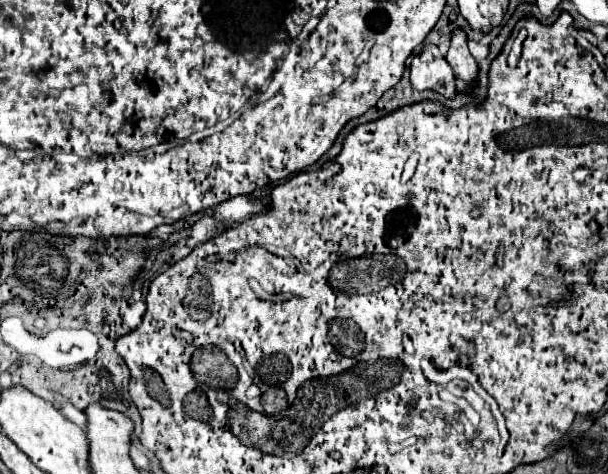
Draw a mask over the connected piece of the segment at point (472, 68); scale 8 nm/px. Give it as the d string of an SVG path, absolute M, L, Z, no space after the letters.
M455 31L451 37L451 47L447 53L447 63L453 67L455 77L461 79L463 83L463 91L467 91L467 87L477 81L477 73L479 73L479 65L473 59L473 55L467 49L467 37L463 31Z

